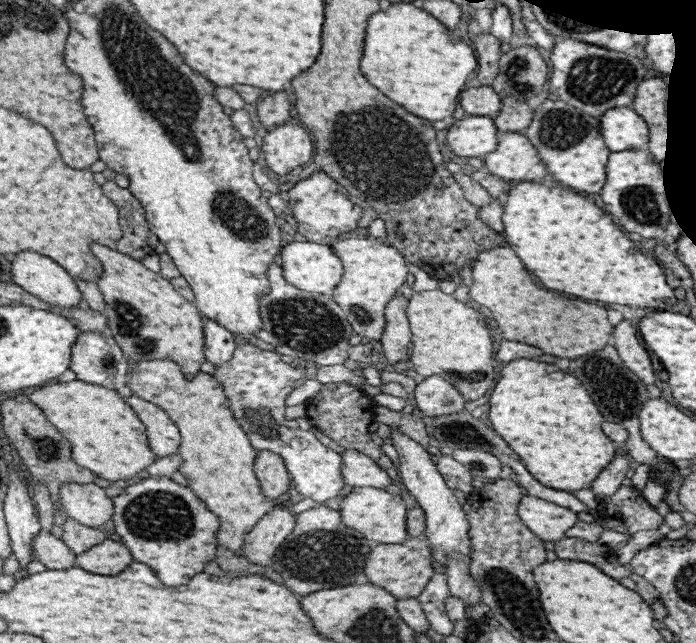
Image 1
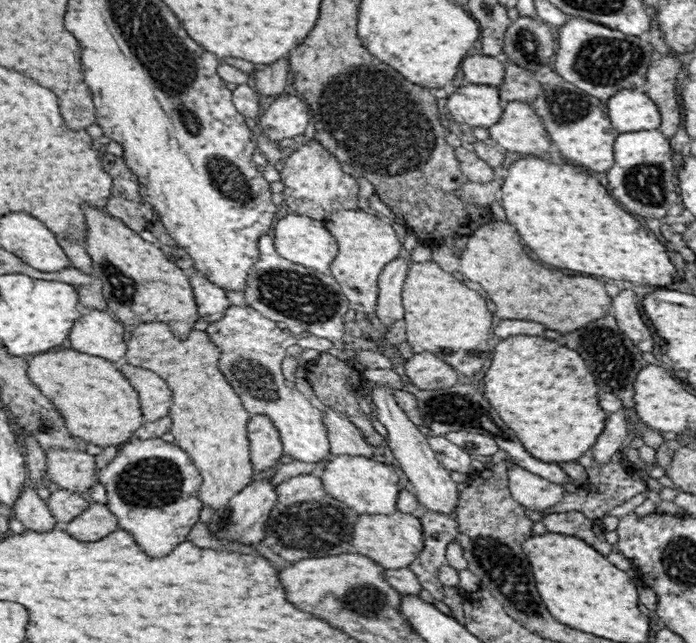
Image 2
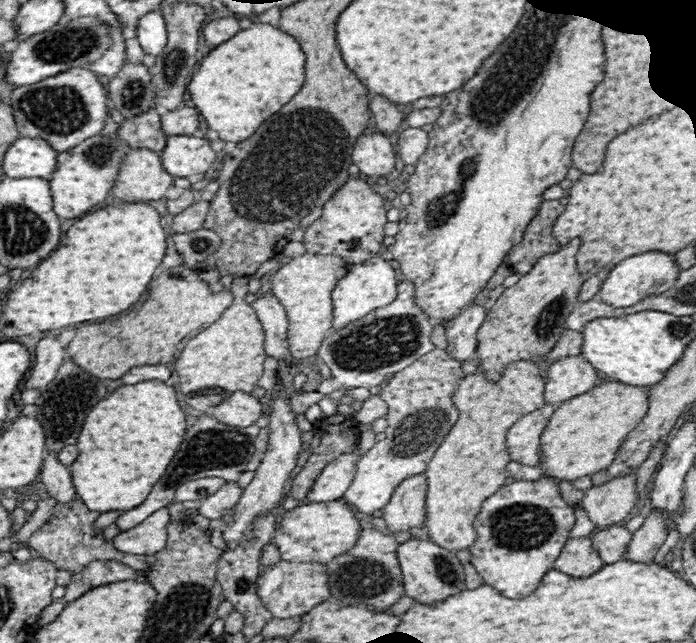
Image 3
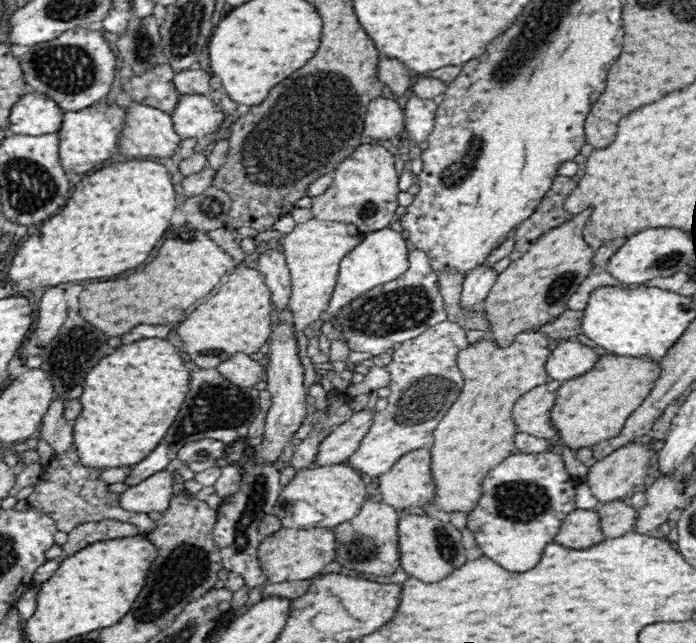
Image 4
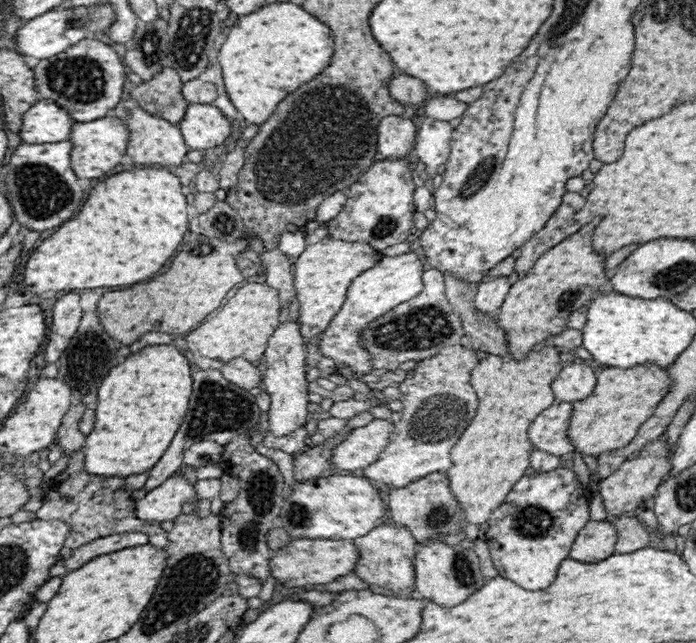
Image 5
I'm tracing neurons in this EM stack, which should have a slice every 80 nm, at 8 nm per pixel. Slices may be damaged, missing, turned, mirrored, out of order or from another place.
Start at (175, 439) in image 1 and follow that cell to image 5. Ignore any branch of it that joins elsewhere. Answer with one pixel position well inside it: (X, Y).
(549, 432)

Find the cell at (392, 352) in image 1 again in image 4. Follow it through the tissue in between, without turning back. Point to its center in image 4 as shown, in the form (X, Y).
(271, 263)

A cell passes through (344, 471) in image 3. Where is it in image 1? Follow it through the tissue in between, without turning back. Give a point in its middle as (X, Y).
(360, 471)

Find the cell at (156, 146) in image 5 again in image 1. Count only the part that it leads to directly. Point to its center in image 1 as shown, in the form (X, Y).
(515, 158)

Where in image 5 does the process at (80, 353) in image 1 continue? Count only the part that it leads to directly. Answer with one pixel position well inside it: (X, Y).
(574, 382)

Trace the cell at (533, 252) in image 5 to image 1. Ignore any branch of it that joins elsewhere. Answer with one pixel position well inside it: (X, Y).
(137, 242)

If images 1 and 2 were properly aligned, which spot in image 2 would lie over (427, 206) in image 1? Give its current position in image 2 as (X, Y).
(423, 179)

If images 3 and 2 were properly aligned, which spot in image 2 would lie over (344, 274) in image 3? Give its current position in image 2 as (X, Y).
(323, 230)

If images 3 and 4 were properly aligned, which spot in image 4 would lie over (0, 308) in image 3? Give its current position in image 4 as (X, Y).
(9, 263)

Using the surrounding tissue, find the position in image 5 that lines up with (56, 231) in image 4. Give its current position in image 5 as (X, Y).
(73, 237)

